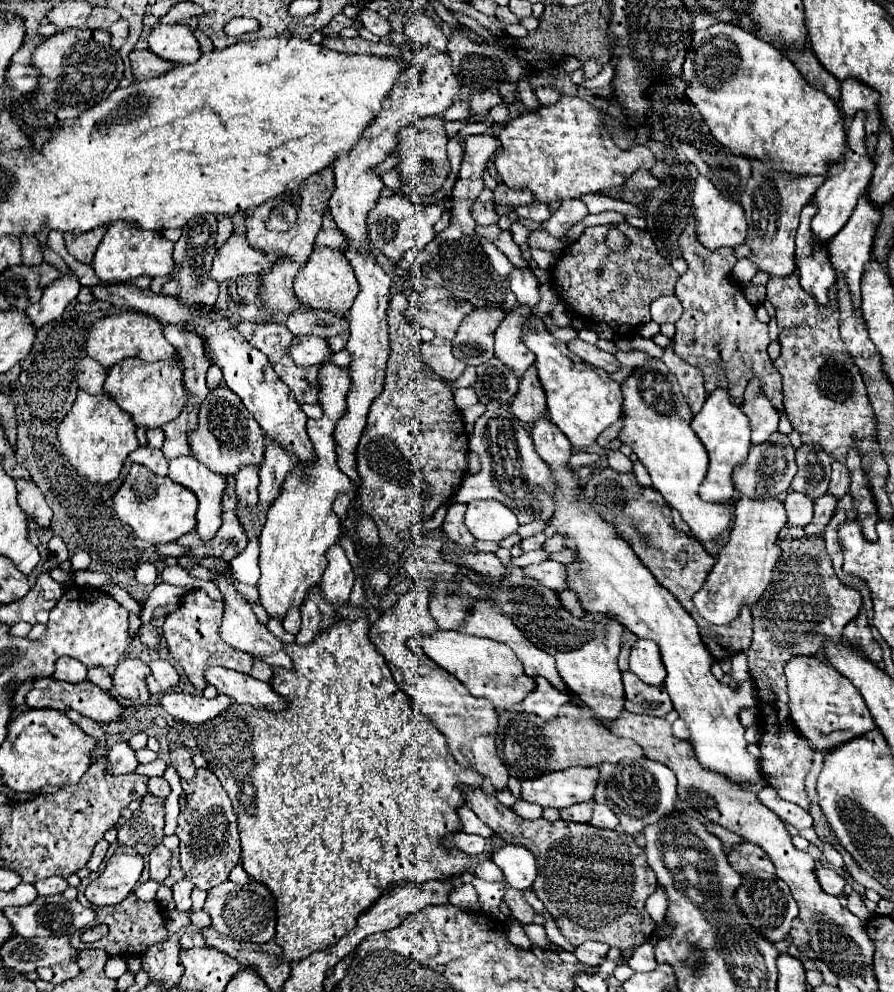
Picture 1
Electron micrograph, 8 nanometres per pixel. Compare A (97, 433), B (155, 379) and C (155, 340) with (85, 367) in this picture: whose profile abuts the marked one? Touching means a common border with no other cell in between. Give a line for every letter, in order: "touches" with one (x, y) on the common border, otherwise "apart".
A: touches (88, 392)
B: touches (105, 379)
C: touches (97, 360)

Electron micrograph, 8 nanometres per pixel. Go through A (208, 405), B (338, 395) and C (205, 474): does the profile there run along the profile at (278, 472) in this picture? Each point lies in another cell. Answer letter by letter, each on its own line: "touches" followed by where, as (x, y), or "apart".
A: touches (263, 452)
B: touches (282, 484)
C: apart

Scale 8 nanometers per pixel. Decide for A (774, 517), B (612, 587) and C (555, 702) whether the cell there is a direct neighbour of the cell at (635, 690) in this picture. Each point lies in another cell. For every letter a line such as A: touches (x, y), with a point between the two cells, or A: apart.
A: apart
B: touches (668, 695)
C: apart

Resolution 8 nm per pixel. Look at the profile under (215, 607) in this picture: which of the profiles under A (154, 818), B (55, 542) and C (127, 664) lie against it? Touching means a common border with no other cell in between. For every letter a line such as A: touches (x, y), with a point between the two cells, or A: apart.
A: apart
B: apart
C: apart

